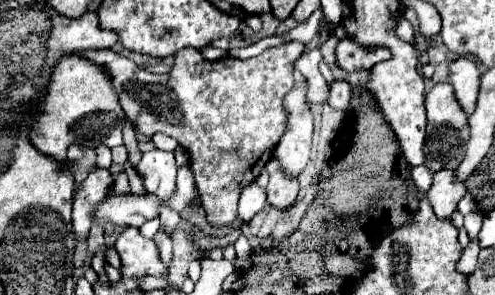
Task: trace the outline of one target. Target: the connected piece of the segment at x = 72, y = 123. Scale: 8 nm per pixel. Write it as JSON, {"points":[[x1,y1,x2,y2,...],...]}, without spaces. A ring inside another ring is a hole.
{"points":[[68,55,66,59,60,59,54,67,30,141,40,153,64,161,66,149,72,143,78,143,82,147,122,145,124,121,126,115,120,107,118,93,114,89,114,81,110,73,102,65,92,63,90,59,82,59,80,55]]}

